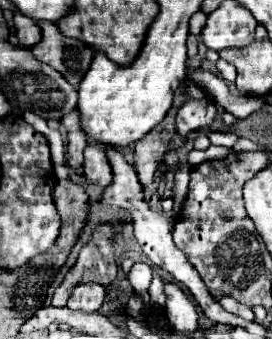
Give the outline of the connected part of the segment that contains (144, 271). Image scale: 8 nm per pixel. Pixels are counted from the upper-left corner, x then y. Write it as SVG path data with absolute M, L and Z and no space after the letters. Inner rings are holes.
M144 262L134 264L128 274L128 280L136 292L148 292L150 282L152 282L152 266Z

